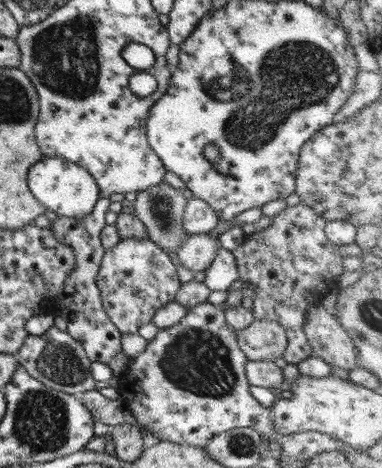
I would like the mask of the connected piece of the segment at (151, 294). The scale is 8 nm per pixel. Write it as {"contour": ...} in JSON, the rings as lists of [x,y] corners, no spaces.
{"contour":[[[129,238],[119,240],[111,249],[104,250],[96,275],[96,286],[101,296],[103,312],[107,314],[111,324],[121,334],[137,334],[139,327],[150,323],[157,309],[173,302],[175,292],[180,286],[175,266],[171,264],[169,256],[159,246],[148,238]]]}

